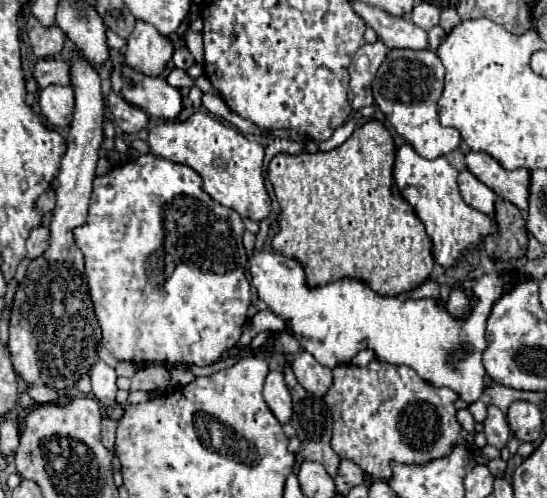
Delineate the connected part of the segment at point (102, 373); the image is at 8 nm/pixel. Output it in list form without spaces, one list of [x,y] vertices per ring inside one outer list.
[[[98,360],[92,370],[90,370],[90,380],[92,380],[92,394],[94,398],[104,404],[104,408],[108,410],[108,416],[112,416],[114,420],[118,420],[124,410],[122,406],[114,404],[114,396],[116,396],[116,372],[106,366],[102,360]]]

